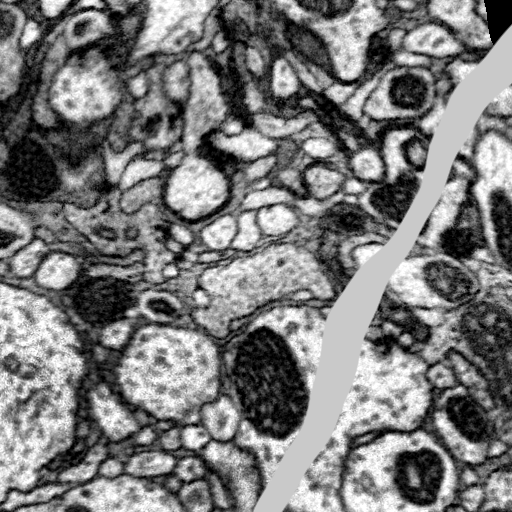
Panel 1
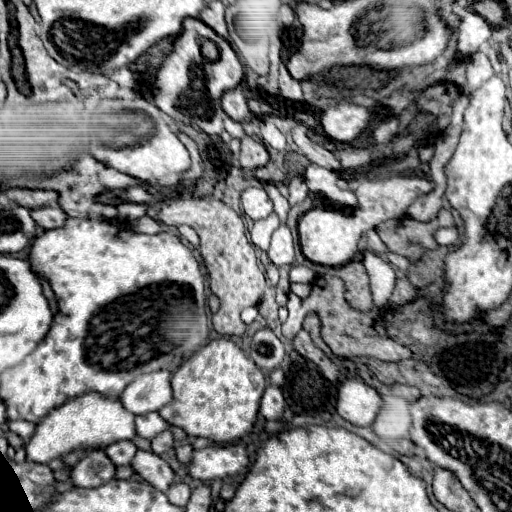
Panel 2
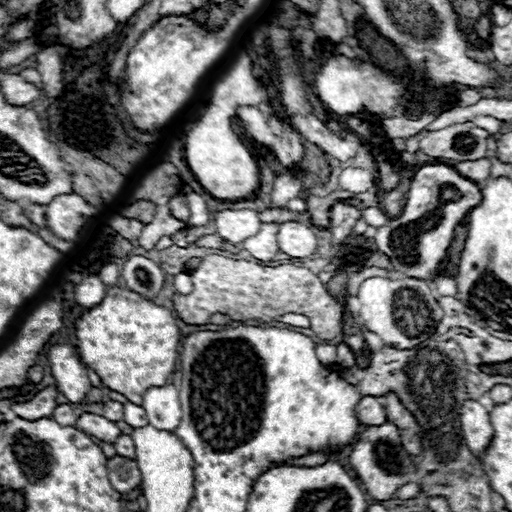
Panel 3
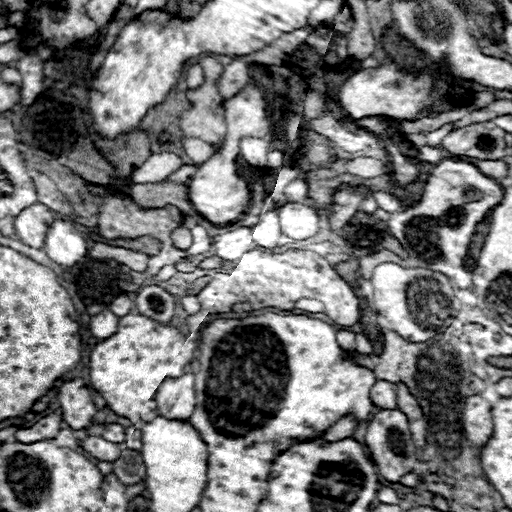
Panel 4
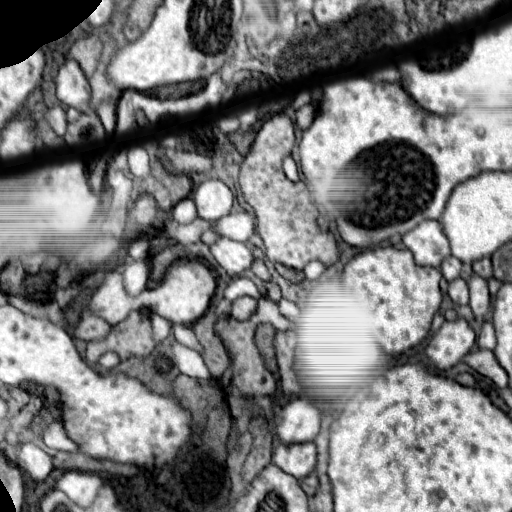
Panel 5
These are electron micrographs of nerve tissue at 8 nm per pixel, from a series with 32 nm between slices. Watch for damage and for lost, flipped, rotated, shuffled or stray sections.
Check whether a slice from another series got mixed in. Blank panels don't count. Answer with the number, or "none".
none

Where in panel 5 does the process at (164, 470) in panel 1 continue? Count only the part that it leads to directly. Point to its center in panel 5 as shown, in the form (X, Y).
(479, 299)

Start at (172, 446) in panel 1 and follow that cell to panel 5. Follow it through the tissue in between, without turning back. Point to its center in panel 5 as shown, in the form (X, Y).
(459, 292)

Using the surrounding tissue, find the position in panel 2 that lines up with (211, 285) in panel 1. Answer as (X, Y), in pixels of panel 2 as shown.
(253, 294)

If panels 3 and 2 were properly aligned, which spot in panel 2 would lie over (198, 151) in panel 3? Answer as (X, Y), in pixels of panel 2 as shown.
(339, 253)

